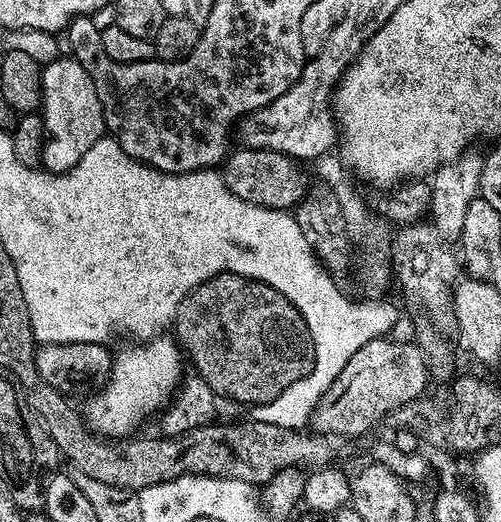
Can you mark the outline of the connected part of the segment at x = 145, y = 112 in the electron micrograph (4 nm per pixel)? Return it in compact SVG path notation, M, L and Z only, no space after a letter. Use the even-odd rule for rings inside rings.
M82 16L73 19L67 27L67 35L69 34L69 46L67 42L67 50L75 61L83 64L83 68L87 68L87 76L91 76L91 84L95 84L95 92L99 92L99 104L103 108L103 116L105 117L106 131L118 142L123 148L123 152L127 152L127 156L131 156L136 162L142 162L144 166L154 166L156 170L162 170L165 174L186 174L192 170L208 170L216 167L217 161L226 154L230 149L229 146L229 129L233 126L236 118L244 119L255 110L261 109L263 106L269 106L279 96L289 93L290 87L296 85L296 82L304 70L304 66L297 66L297 70L289 70L289 74L225 74L225 82L217 82L217 86L207 86L205 84L204 72L189 70L188 61L179 62L162 62L160 60L152 60L148 62L137 63L117 63L111 60L103 50L103 40L101 39L102 27L93 23L94 19L89 16Z

